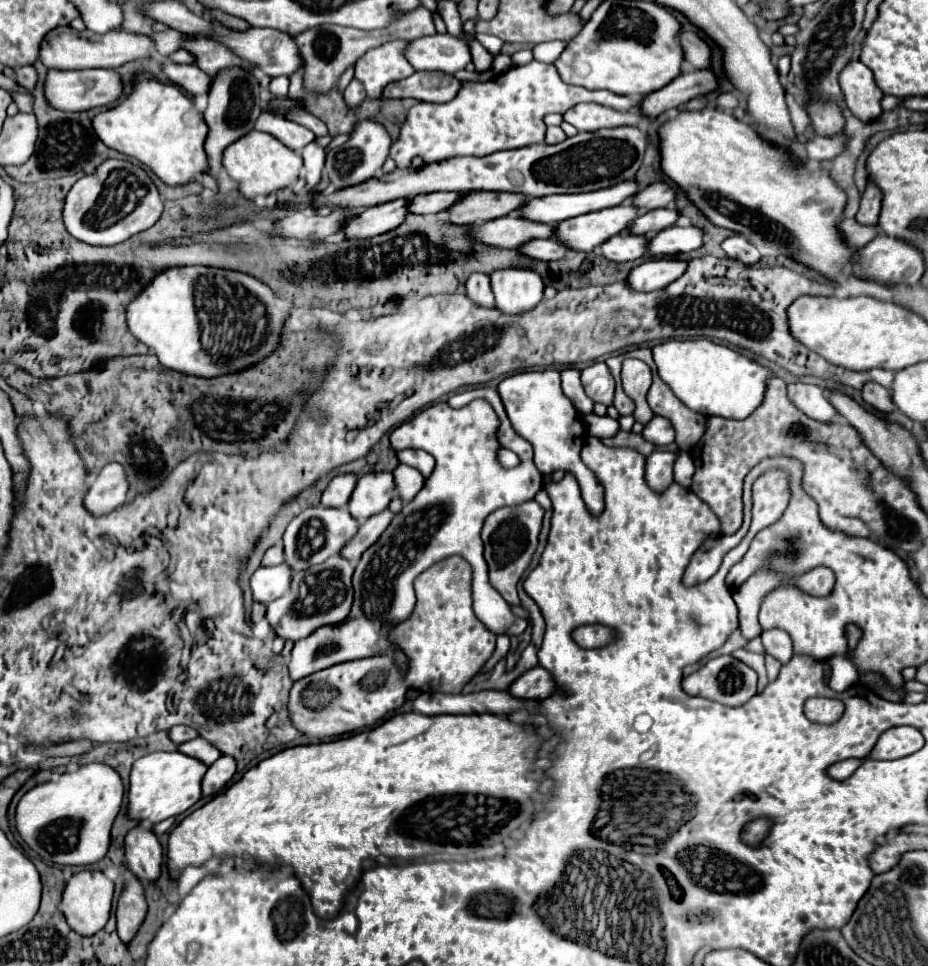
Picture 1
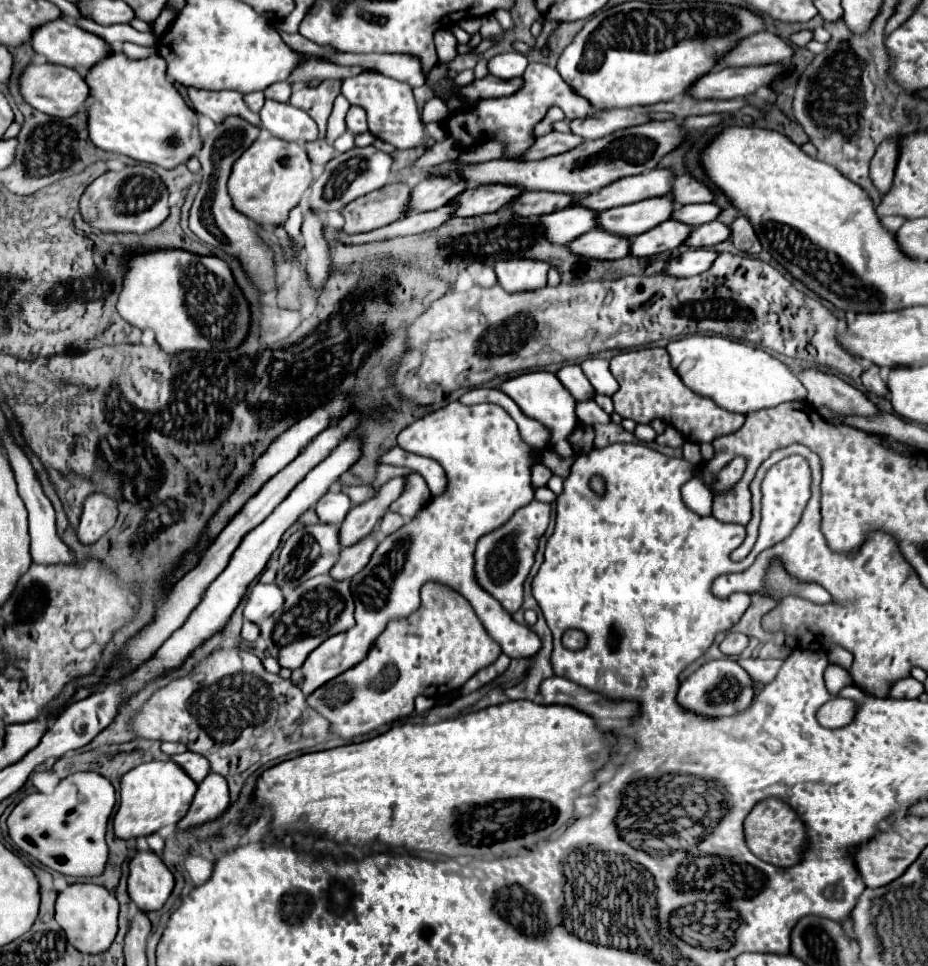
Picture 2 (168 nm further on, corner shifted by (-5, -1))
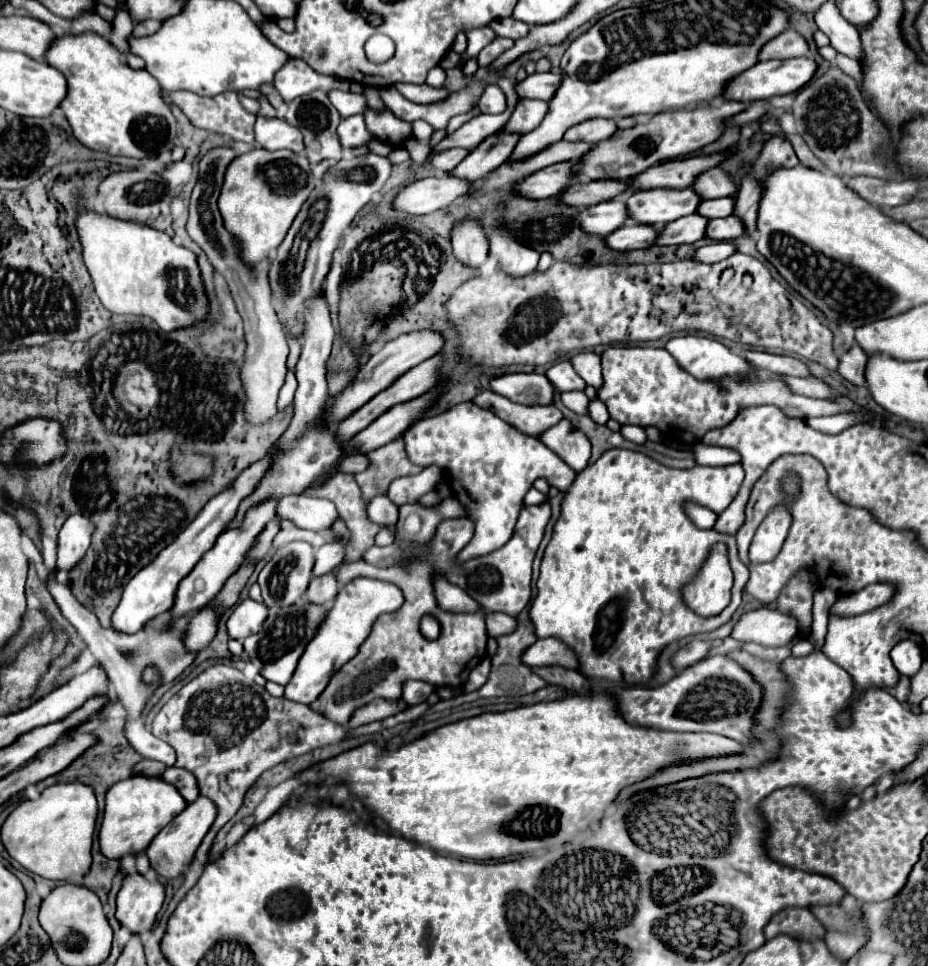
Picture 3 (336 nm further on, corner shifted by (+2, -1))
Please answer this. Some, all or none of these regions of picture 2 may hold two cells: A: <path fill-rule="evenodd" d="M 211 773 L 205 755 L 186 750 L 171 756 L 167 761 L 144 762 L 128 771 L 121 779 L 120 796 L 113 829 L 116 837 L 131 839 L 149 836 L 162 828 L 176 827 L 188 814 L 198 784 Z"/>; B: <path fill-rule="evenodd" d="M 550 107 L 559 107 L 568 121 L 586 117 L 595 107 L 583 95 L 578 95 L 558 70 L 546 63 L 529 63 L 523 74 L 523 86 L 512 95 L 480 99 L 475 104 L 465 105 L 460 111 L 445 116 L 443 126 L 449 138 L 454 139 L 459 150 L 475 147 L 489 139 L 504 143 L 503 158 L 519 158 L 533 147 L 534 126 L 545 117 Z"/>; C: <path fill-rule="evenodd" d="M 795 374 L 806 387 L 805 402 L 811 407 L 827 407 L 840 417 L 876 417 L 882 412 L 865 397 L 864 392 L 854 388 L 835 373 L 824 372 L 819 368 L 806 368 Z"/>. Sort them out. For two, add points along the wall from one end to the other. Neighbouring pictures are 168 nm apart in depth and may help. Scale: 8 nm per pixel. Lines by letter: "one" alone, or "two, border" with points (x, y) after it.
A: two, border (171, 759), (181, 766), (197, 784)
B: one
C: one

